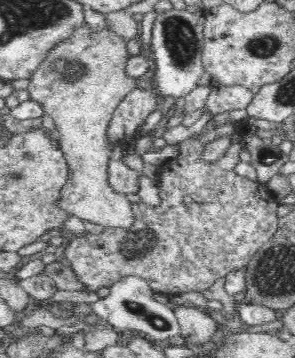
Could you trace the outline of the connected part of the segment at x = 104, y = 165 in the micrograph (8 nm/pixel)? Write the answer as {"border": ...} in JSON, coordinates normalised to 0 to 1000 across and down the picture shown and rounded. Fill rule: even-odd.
{"border":[[[281,67],[244,87],[244,95],[197,123],[186,123],[146,176],[136,176],[112,212],[98,221],[95,254],[112,279],[139,285],[149,316],[159,316],[186,349],[186,374],[200,394],[200,422],[214,430],[217,453],[234,466],[227,500],[200,525],[200,561],[186,567],[200,584],[227,589],[268,612],[315,617],[342,634],[414,640],[444,634],[451,623],[441,564],[376,520],[369,503],[369,444],[383,433],[383,405],[369,388],[369,344],[403,279],[444,249],[464,249],[458,218],[424,207],[420,182],[441,151],[431,112],[403,103],[369,81],[308,84]]]}

